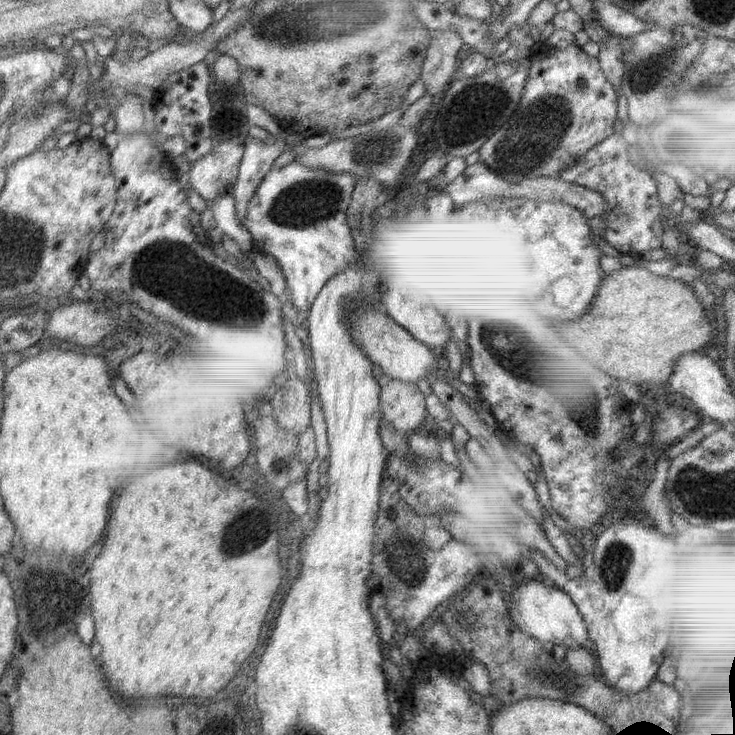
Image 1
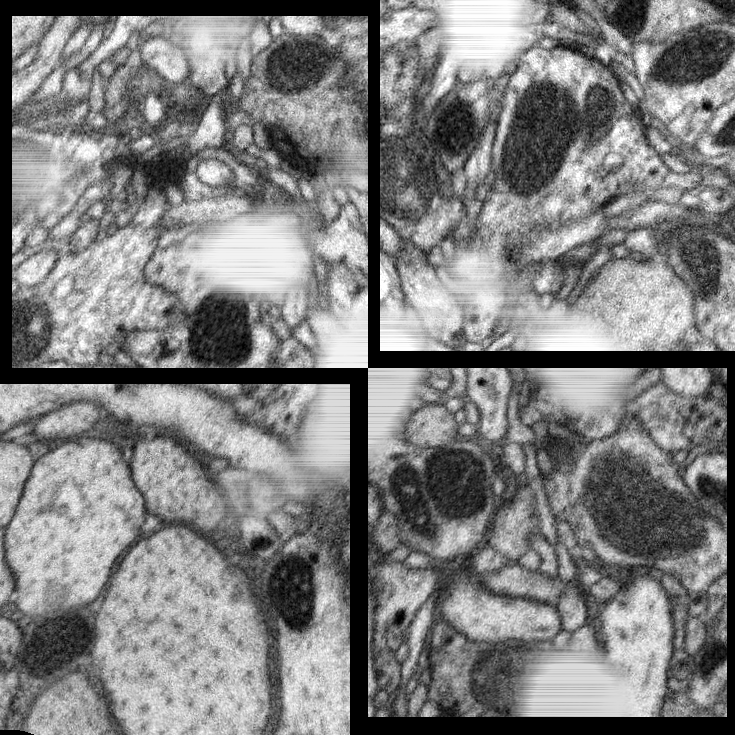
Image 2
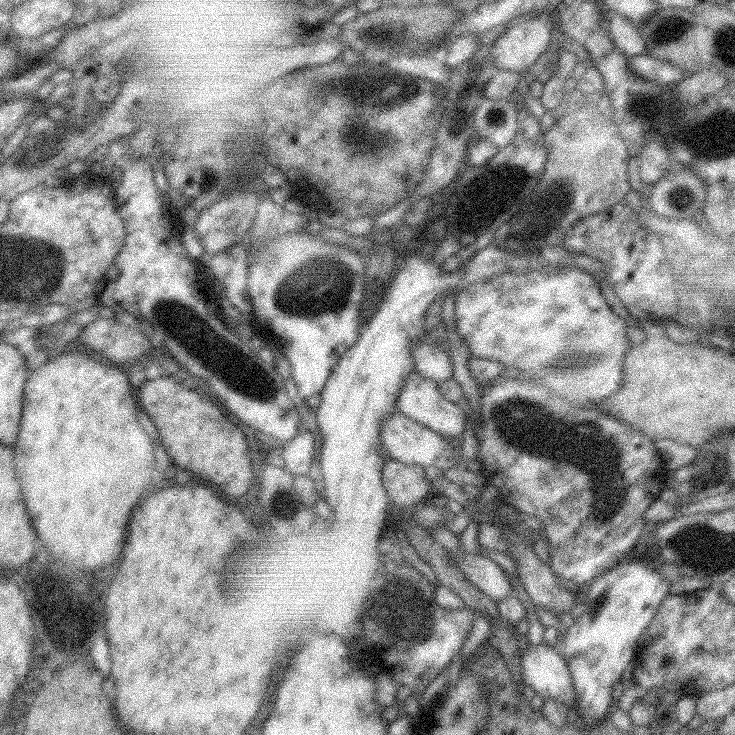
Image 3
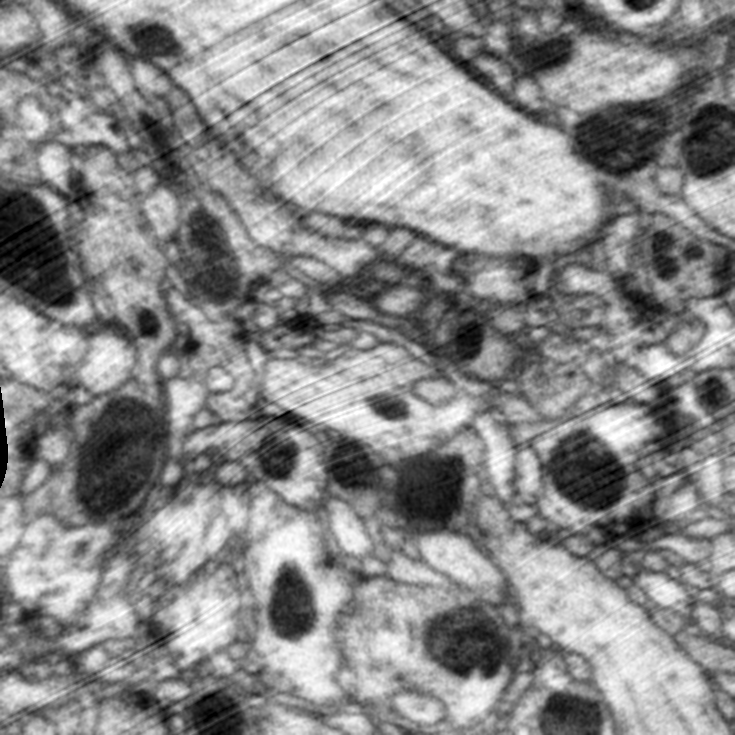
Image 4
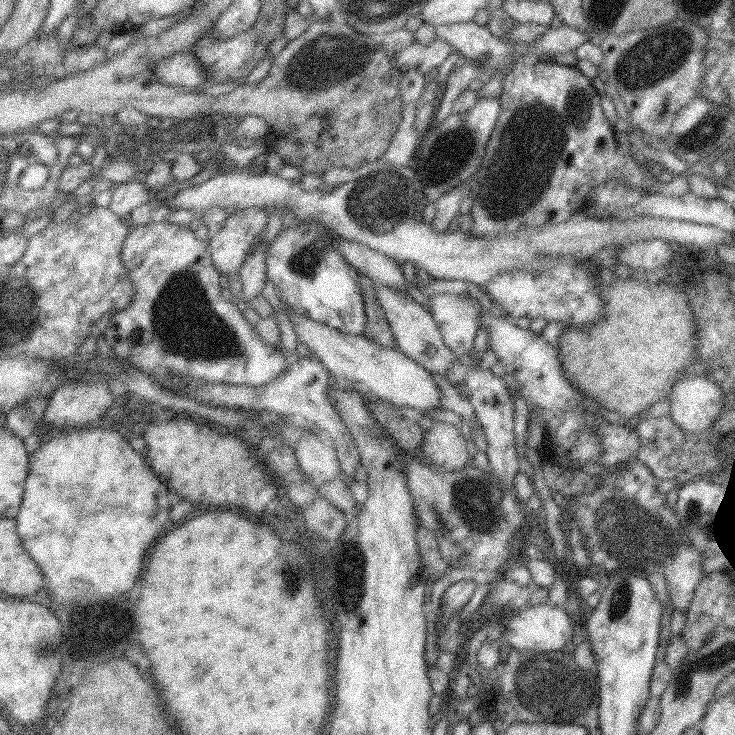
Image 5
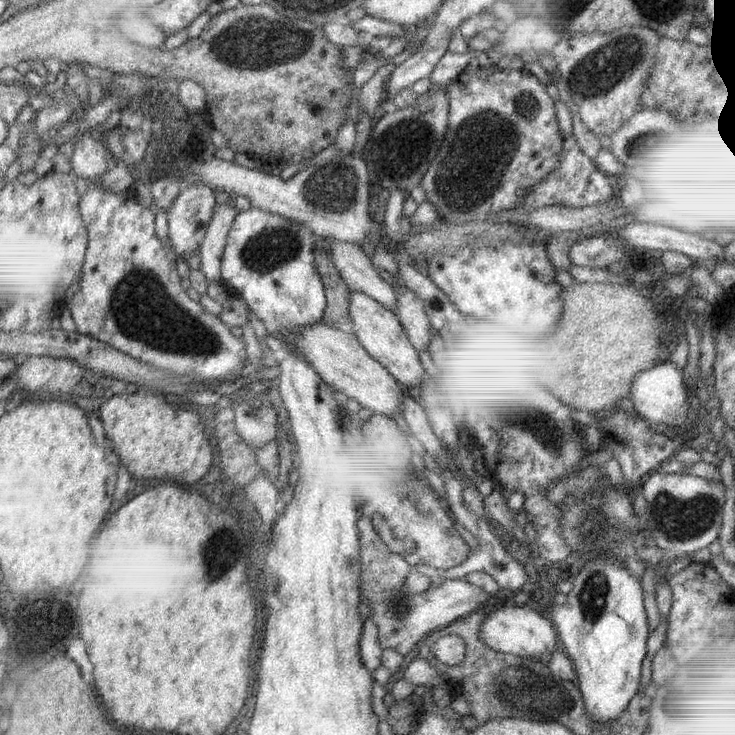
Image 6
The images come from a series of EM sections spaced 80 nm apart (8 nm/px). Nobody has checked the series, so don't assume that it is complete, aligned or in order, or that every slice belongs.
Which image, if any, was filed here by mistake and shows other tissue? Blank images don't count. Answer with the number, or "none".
4

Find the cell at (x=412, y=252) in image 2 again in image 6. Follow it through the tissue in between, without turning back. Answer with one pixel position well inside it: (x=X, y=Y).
(x=376, y=327)

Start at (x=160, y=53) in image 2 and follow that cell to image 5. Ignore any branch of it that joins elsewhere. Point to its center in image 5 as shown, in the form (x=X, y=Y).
(x=180, y=71)

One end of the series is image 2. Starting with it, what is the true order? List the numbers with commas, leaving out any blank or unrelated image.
2, 5, 6, 1, 3

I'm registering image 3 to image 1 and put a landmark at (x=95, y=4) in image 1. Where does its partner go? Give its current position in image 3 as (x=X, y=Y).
(x=97, y=50)

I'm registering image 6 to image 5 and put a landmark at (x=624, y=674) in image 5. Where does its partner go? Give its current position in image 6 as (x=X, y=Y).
(x=607, y=678)

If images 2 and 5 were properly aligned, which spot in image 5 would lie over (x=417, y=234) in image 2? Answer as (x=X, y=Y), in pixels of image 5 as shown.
(x=385, y=247)

